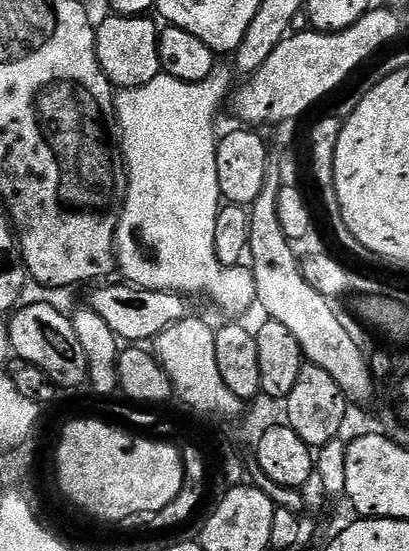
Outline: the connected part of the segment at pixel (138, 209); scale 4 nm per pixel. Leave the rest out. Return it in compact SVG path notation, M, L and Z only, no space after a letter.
M214 63L213 73L199 82L183 82L162 74L143 86L116 93L115 128L119 133L119 151L125 161L127 187L117 222L115 264L125 275L122 277L138 288L178 294L202 292L229 315L226 317L233 318L236 312L245 312L257 304L257 291L255 278L248 267L220 264L215 250L217 213L221 211L223 201L215 170L219 132L213 129L213 123L217 120L217 107L224 100L226 103L234 87L235 77L234 69L225 64Z

